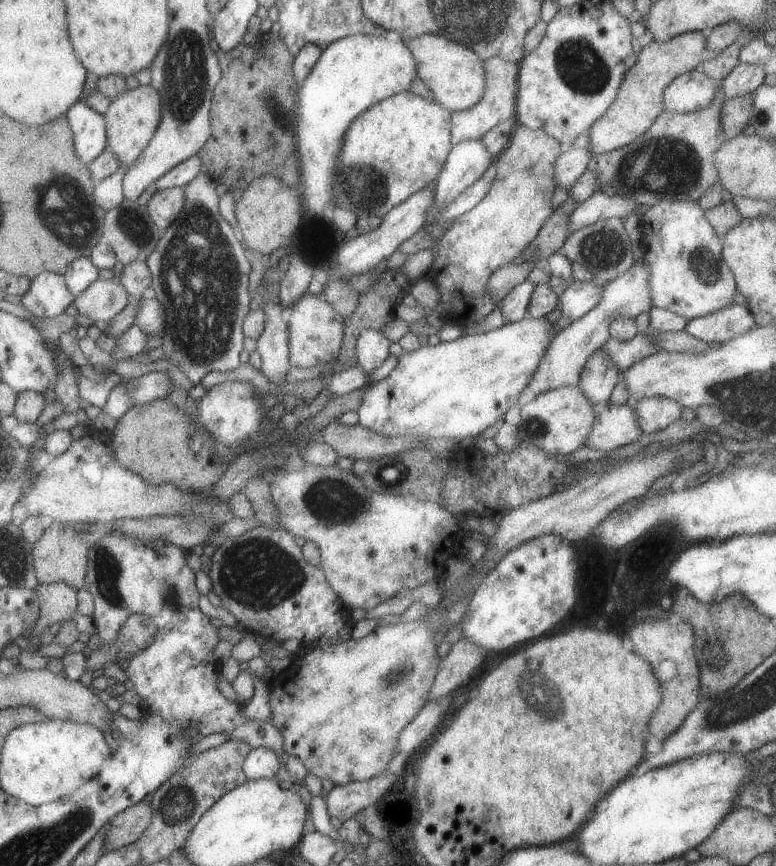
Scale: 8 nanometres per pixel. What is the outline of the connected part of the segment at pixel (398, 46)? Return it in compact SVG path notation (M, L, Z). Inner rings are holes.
M351 35L337 39L322 49L317 62L311 72L305 77L303 84L298 87L296 95L296 154L298 169L300 170L299 194L302 198L304 210L319 212L325 204L329 208L335 207L332 180L337 178L336 158L342 145L342 136L345 134L350 120L356 117L372 104L381 99L402 93L408 90L410 82L416 76L416 62L403 40L391 41L383 37L369 35Z

